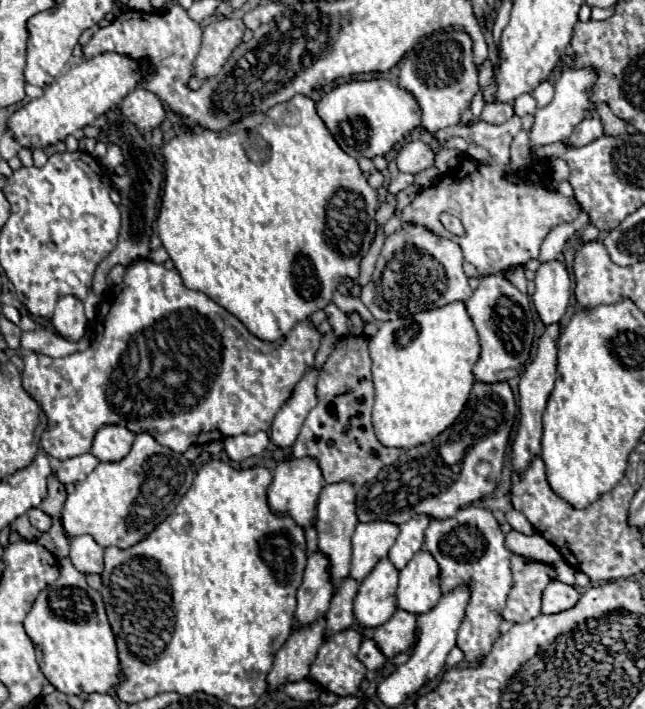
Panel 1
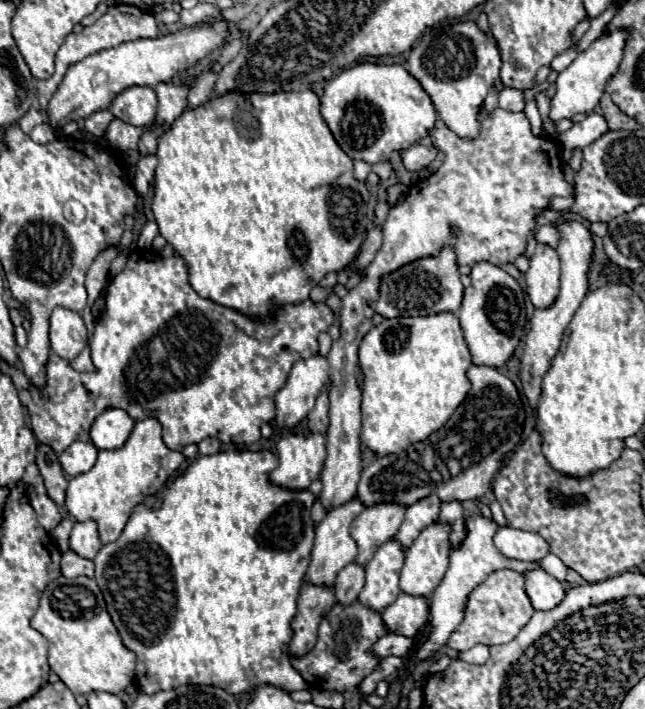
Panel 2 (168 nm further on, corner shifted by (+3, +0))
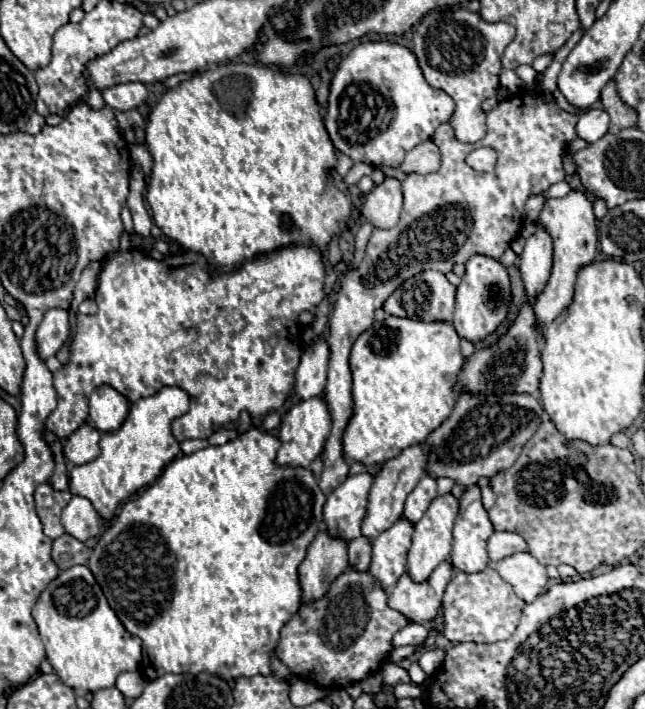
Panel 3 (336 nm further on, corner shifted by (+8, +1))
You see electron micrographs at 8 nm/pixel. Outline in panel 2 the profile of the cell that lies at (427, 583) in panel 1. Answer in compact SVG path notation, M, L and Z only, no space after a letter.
M431 524L425 528L419 538L405 550L405 564L401 570L401 590L409 596L431 596L433 590L439 586L439 582L445 576L445 570L449 566L449 538L447 538L449 526L443 524Z

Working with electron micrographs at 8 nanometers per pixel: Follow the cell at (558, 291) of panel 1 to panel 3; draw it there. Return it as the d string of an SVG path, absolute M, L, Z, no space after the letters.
M536 223L536 233L526 239L524 251L520 255L520 271L526 293L538 295L550 279L552 271L552 237Z

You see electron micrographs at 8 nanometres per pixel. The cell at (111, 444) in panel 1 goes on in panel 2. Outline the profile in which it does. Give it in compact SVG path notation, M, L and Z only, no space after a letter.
M109 408L93 422L91 442L97 450L121 448L121 444L125 444L125 440L131 436L133 424L135 422L127 416L127 412L119 408Z

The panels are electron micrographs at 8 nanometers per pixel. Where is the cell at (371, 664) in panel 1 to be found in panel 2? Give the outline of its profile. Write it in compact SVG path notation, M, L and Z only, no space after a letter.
M387 634L371 646L371 654L377 658L377 662L381 662L383 658L387 658L391 654L393 656L405 656L411 646L413 646L411 638L397 636L397 634Z

